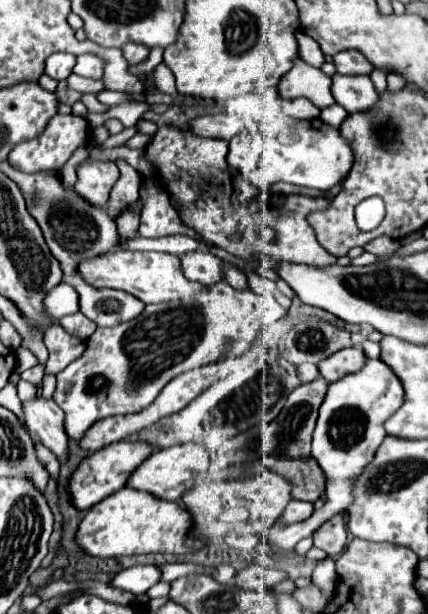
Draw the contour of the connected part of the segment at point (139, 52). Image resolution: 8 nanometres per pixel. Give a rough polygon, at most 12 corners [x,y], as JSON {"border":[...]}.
{"border":[[128,42],[122,54],[128,66],[140,64],[148,58],[150,48]]}

